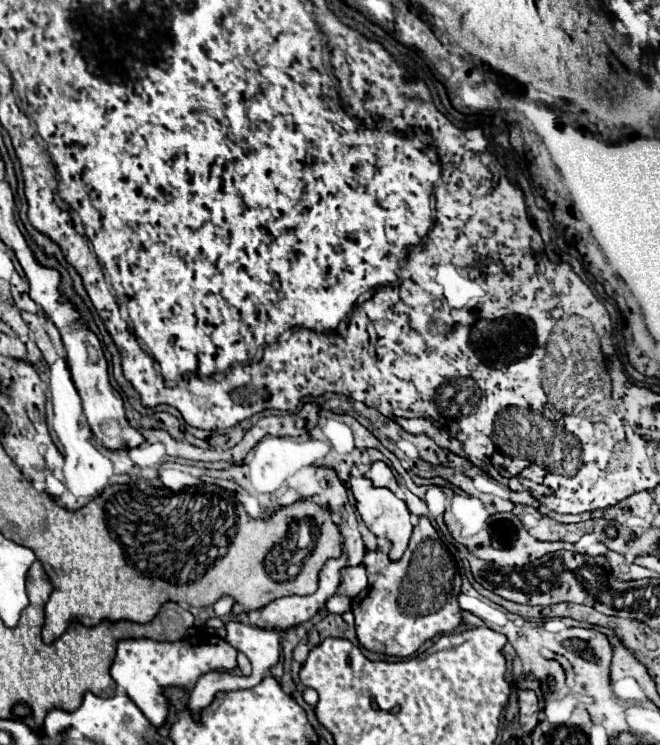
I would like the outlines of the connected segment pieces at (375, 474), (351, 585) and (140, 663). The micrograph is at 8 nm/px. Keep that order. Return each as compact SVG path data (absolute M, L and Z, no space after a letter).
M374 462L374 464L370 466L370 470L368 470L368 478L372 480L372 484L374 484L376 488L388 488L388 490L392 490L398 498L402 498L402 490L400 490L400 486L398 486L392 470L390 470L384 462Z
M362 564L360 566L348 566L348 568L340 570L340 574L342 574L342 584L344 584L344 594L348 598L356 598L364 590L364 586L368 584L366 582L366 570Z
M198 632L186 640L178 640L178 642L156 642L156 640L122 640L118 644L118 652L112 664L112 678L118 684L120 690L124 690L128 694L128 698L142 710L142 714L154 724L154 726L162 726L168 714L168 706L166 706L166 698L162 694L164 686L182 686L184 690L192 690L192 686L196 684L196 680L206 674L206 672L230 672L236 668L236 650L222 638L214 636L214 634L206 634L206 632Z

